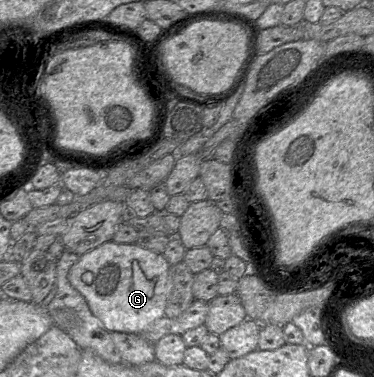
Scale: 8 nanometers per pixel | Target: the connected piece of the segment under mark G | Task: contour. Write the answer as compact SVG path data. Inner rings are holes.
M107 241L81 255L70 268L68 280L86 299L92 314L108 332L143 333L152 323L165 316L165 308L172 292L170 264L163 254L143 248L136 243Z

